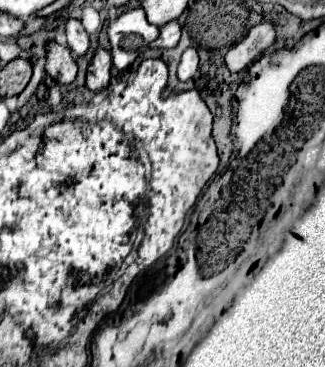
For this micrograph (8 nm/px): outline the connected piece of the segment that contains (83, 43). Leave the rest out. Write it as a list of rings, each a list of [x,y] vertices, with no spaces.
[[[68,19],[66,39],[68,39],[68,47],[72,49],[72,53],[76,57],[84,57],[86,51],[90,49],[90,37],[88,37],[88,33],[84,31],[84,27],[78,19]]]

